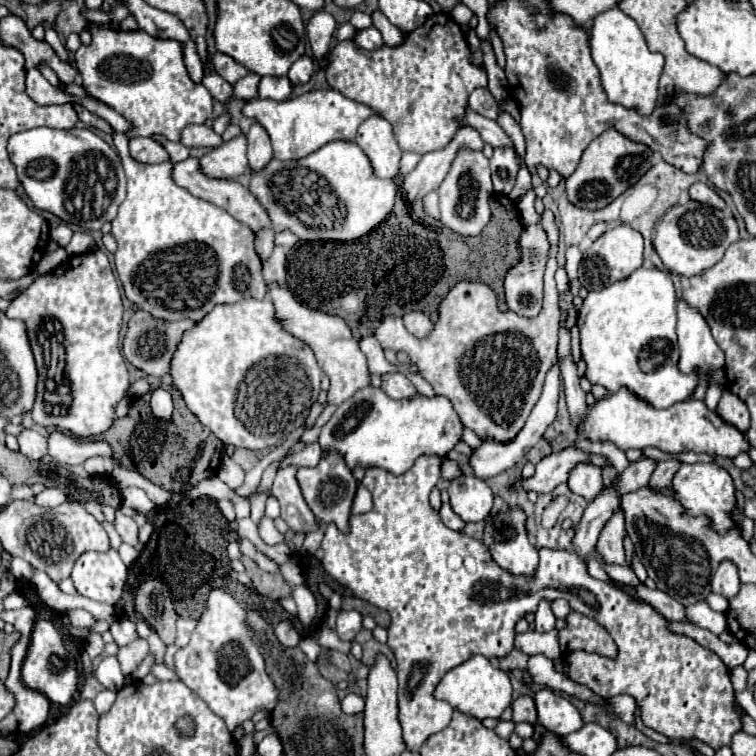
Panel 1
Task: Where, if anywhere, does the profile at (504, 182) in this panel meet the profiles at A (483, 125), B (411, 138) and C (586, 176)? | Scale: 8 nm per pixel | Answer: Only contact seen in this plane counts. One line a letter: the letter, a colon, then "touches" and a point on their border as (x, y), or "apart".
A: touches (502, 146)
B: apart
C: apart

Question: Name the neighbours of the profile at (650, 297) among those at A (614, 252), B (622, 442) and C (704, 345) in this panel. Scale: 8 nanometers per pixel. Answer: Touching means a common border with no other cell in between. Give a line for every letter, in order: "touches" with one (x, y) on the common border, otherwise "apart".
A: touches (616, 281)
B: touches (648, 400)
C: touches (678, 346)

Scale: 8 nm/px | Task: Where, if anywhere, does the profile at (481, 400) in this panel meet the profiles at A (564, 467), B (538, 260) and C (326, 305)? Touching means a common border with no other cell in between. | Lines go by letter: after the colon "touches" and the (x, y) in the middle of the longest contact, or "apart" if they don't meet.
A: apart
B: touches (542, 279)
C: touches (467, 281)

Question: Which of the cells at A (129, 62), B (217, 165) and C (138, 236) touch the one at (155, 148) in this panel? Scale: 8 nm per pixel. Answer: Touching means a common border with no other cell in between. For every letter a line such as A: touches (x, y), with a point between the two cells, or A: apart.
A: touches (143, 136)
B: apart
C: touches (139, 161)

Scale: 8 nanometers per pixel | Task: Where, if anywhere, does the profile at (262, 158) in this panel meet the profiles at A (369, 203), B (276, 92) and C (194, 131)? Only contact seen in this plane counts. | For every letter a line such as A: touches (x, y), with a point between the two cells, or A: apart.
A: touches (264, 165)
B: apart
C: apart

